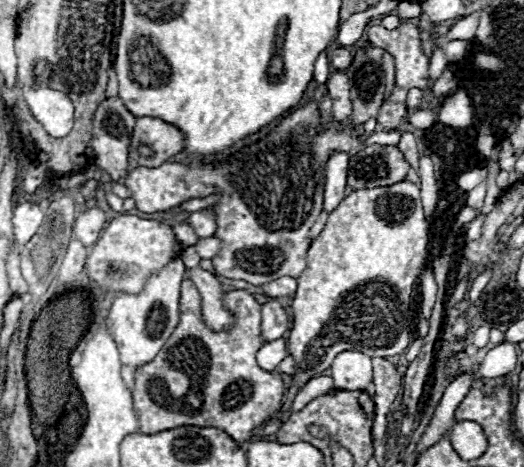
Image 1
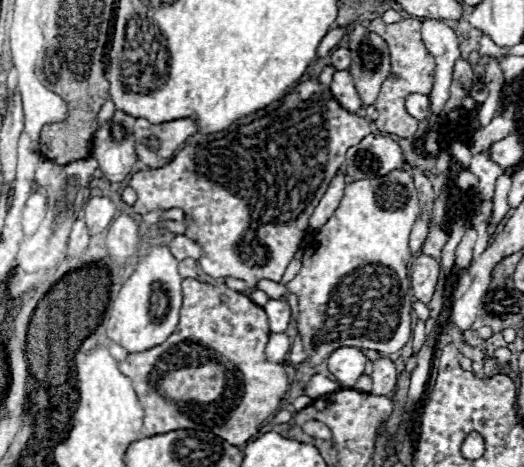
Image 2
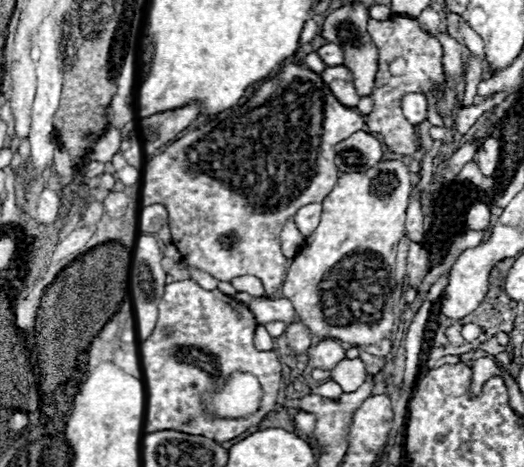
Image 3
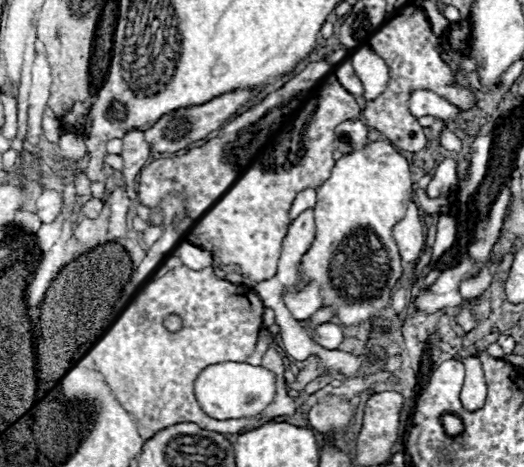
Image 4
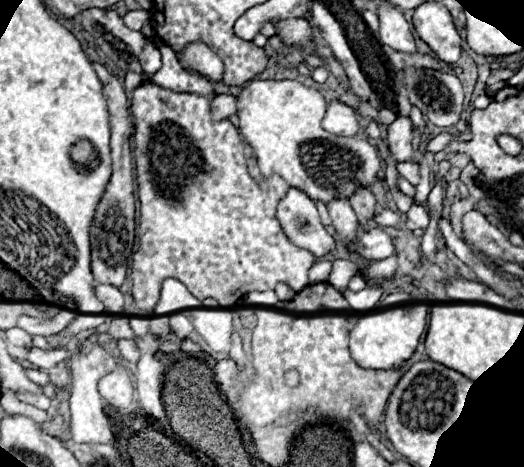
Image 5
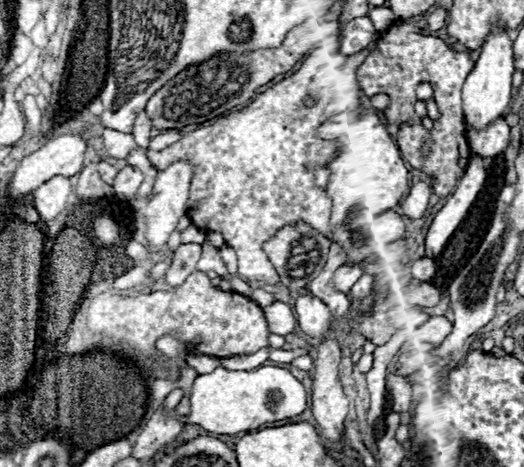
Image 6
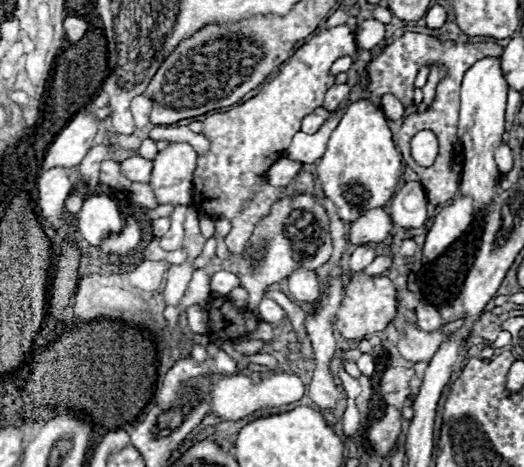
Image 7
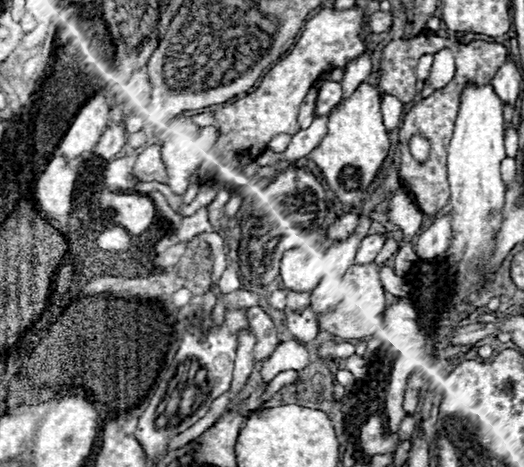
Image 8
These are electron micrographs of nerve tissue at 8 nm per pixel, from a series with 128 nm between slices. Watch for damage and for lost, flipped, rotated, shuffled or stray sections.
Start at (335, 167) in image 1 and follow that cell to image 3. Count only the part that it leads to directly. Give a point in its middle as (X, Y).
(307, 219)

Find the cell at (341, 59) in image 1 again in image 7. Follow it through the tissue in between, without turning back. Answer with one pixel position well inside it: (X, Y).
(370, 34)

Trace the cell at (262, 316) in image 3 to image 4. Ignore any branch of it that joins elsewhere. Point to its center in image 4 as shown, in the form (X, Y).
(304, 305)

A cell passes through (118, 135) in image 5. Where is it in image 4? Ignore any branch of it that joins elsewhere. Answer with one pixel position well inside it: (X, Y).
(175, 132)

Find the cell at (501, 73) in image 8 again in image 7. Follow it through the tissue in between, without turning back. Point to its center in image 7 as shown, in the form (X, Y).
(518, 66)

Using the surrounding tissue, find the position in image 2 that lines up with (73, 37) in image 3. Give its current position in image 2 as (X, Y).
(59, 38)

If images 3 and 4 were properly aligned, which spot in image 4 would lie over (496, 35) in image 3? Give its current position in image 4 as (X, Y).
(493, 29)

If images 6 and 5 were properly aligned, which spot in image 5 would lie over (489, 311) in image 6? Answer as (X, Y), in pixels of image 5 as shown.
(452, 89)

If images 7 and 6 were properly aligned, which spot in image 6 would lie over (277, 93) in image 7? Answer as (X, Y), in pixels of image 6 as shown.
(281, 97)

